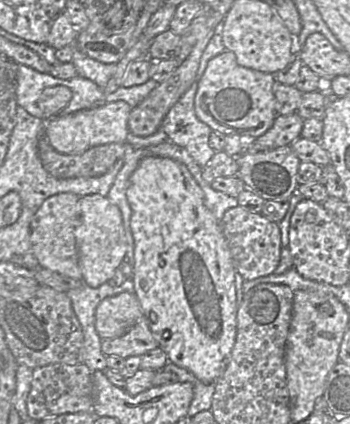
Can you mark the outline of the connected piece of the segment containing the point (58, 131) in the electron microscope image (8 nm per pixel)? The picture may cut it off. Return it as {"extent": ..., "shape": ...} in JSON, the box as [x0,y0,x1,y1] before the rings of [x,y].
{"extent":[44,101,132,155],"shape":[[[114,101],[66,115],[57,115],[46,120],[44,133],[49,144],[57,152],[67,155],[79,155],[94,146],[126,142],[131,110],[132,107],[125,101]]]}

